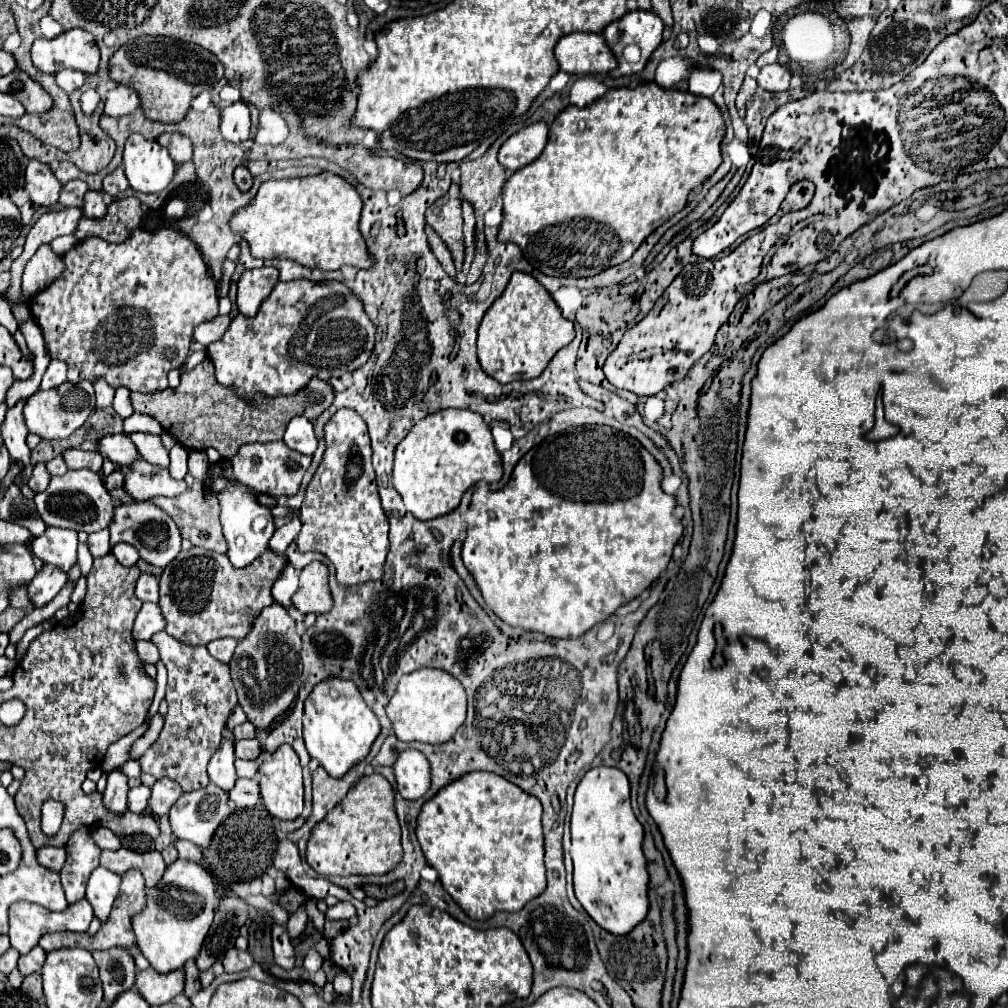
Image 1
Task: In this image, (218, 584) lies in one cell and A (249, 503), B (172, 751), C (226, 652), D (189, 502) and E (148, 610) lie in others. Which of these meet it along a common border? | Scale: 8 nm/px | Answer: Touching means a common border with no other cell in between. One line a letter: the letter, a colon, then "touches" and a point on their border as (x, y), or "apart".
A: touches (245, 565)
B: touches (182, 642)
C: touches (223, 637)
D: touches (209, 549)
E: touches (163, 615)

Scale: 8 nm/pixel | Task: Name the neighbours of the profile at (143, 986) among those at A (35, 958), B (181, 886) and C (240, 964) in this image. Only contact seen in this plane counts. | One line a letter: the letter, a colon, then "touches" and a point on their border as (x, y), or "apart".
A: apart
B: touches (165, 972)
C: apart

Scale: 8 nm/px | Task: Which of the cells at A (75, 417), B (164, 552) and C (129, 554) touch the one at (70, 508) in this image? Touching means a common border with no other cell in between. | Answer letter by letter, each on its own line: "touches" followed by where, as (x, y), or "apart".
A: apart
B: touches (112, 516)
C: apart

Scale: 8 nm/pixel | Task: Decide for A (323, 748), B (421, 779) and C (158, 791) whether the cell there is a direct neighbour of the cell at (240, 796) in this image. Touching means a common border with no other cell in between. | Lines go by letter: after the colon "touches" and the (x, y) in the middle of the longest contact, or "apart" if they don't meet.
A: apart
B: apart
C: apart

